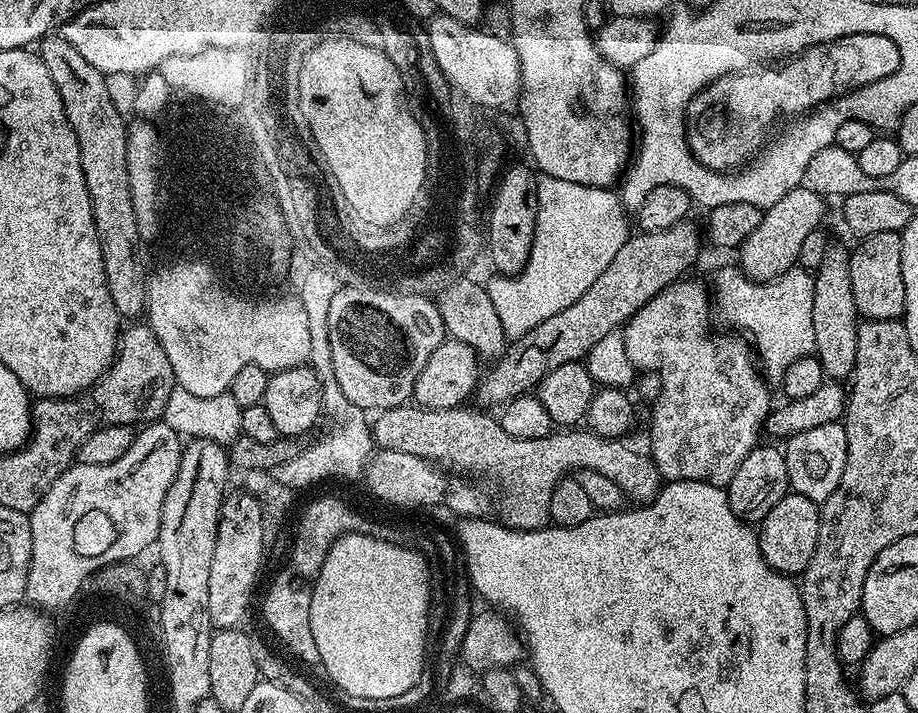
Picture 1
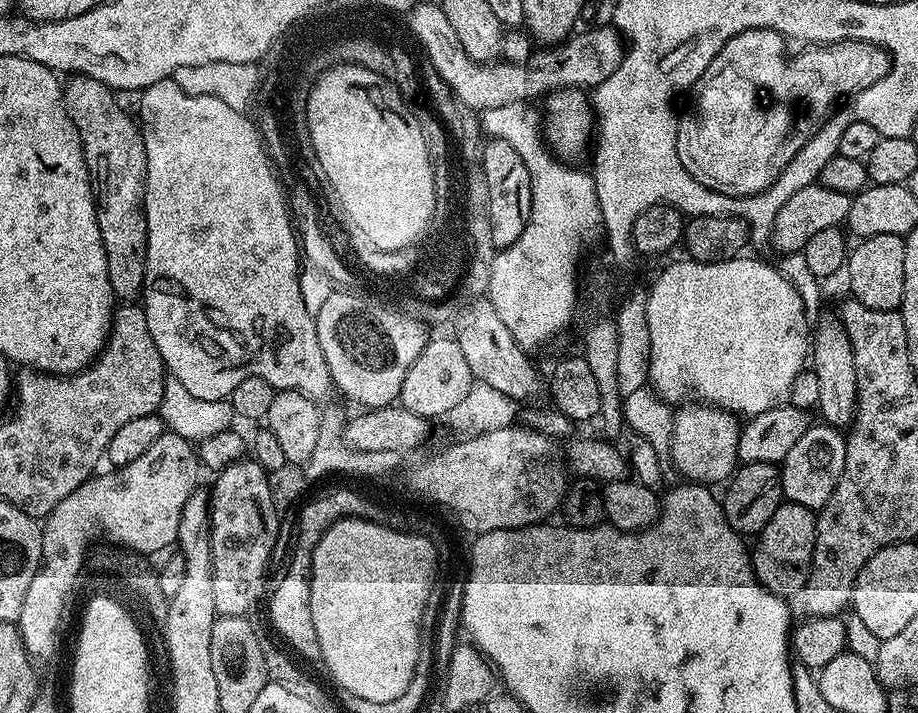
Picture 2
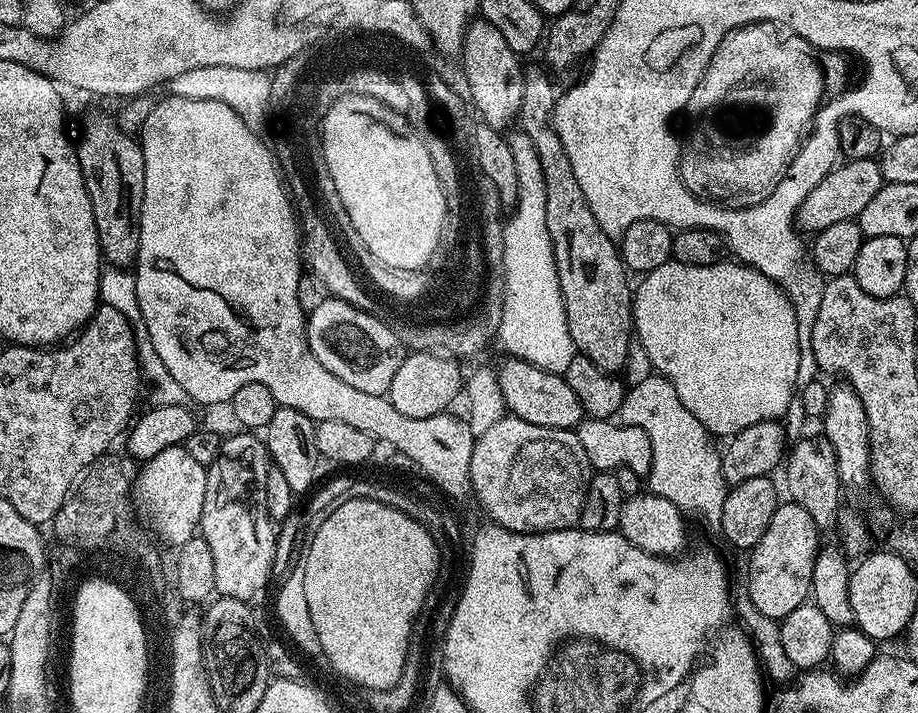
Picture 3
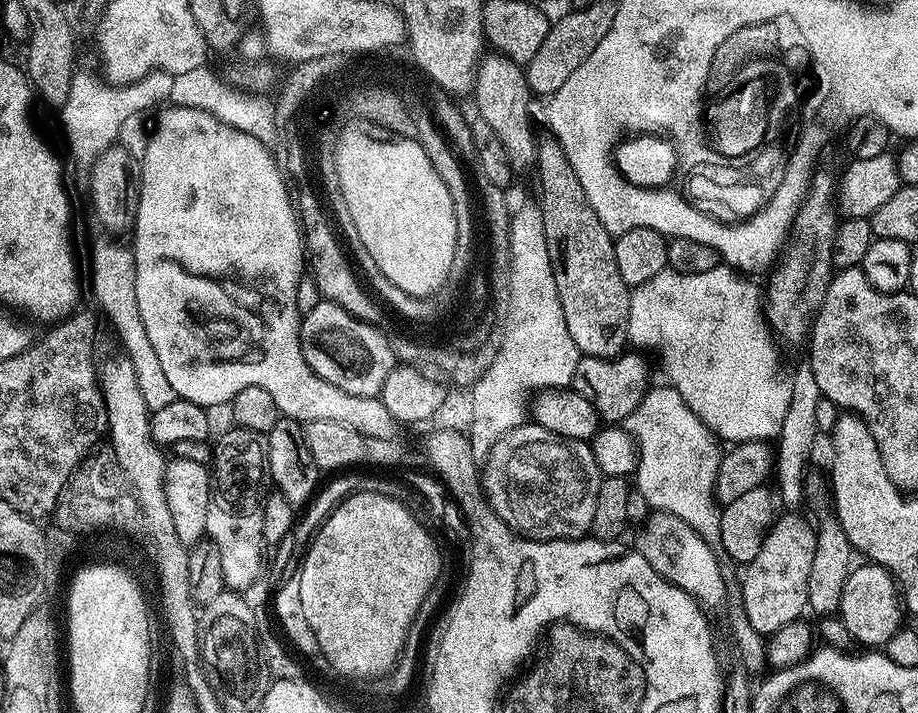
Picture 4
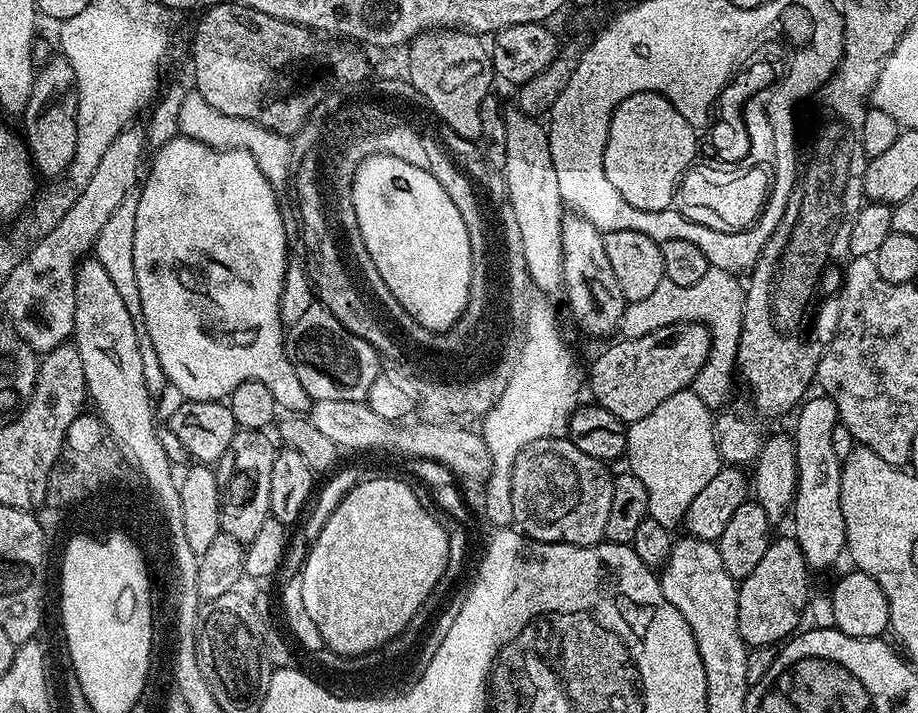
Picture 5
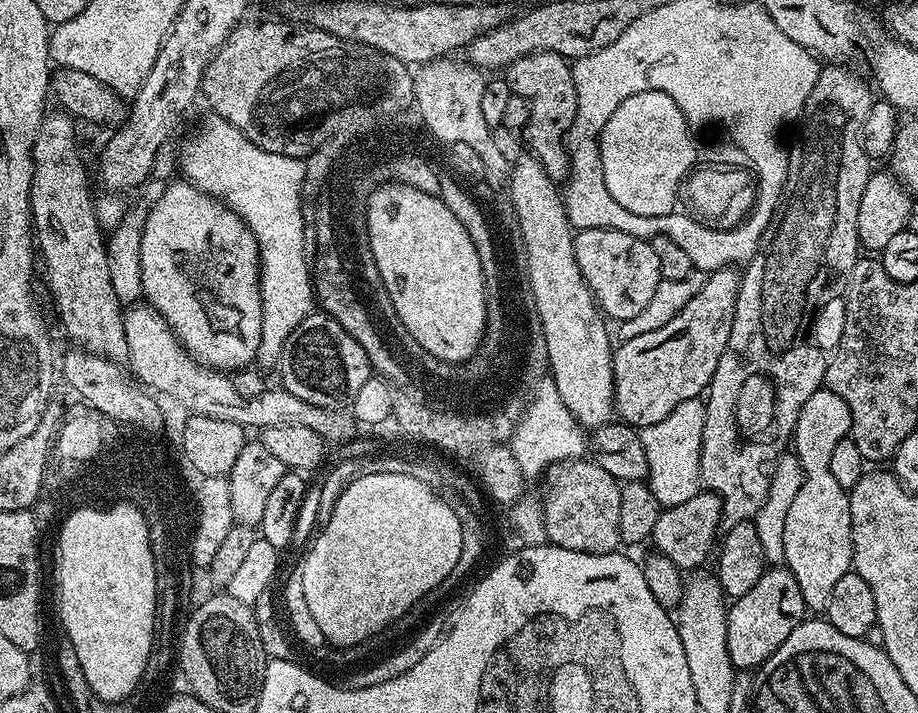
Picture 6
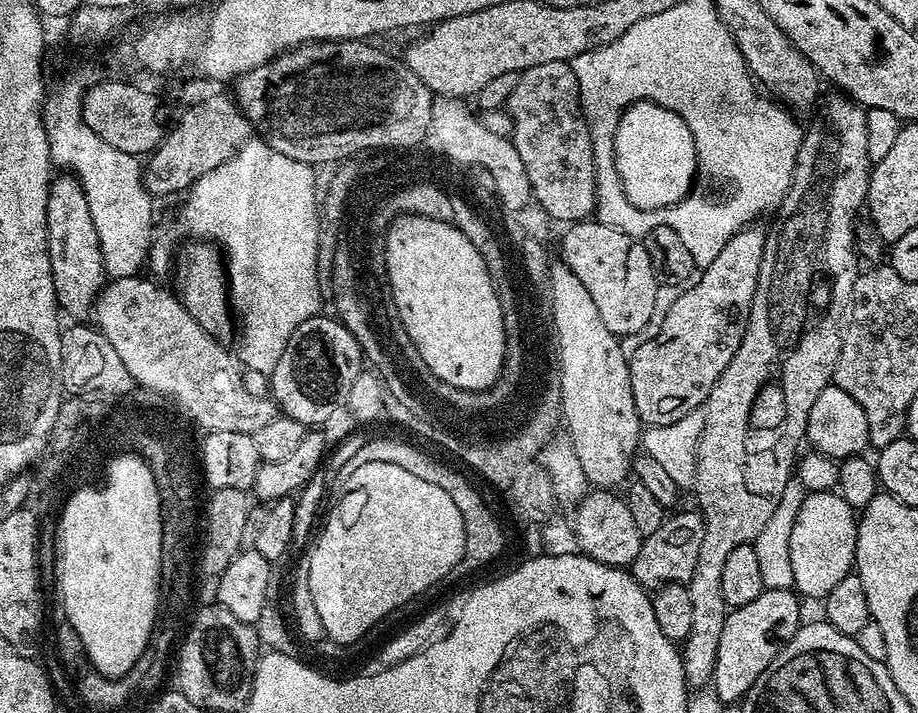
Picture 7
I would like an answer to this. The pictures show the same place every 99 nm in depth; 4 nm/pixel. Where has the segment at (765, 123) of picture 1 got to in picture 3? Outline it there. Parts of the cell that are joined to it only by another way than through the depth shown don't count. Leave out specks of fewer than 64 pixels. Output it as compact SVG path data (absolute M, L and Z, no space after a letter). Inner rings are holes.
M763 20L761 24L741 23L739 28L727 32L722 38L720 50L712 55L698 86L694 86L687 107L694 107L695 110L708 108L708 105L716 103L729 84L746 78L748 74L768 76L773 83L774 97L774 103L768 109L772 116L772 125L754 152L736 156L734 160L730 160L730 166L710 164L710 160L694 162L687 159L682 163L684 184L695 196L702 196L713 202L723 202L728 206L747 206L770 198L778 182L782 182L782 174L786 174L790 162L794 162L794 158L799 154L800 145L804 143L816 113L822 107L822 101L825 99L824 80L828 84L845 83L843 80L848 72L849 60L845 53L824 52L820 60L821 66L824 67L823 72L816 61L817 53L811 43L792 34L788 34L786 38L780 34L773 36L772 23L771 20Z

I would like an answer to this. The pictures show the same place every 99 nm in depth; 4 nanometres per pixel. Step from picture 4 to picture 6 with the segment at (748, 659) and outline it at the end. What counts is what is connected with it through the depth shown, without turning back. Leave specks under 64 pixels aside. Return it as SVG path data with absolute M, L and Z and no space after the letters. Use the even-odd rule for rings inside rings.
M697 398L687 400L662 422L654 422L654 426L639 429L642 438L642 450L646 450L648 463L647 485L651 488L654 498L658 498L661 509L678 506L678 502L686 502L694 498L694 494L702 491L700 483L700 451L702 450L702 426L706 422L705 401Z

